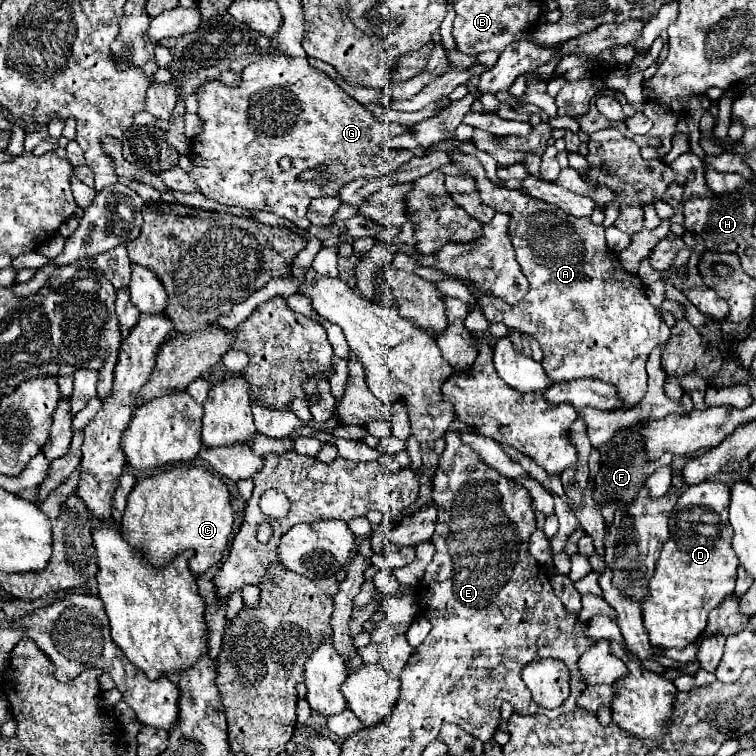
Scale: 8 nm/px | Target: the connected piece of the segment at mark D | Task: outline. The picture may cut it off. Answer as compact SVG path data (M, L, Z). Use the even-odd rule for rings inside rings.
M707 480L697 486L687 488L669 516L669 540L663 544L661 556L657 560L655 574L649 584L649 600L643 604L643 622L653 646L659 648L685 648L693 644L707 624L707 616L717 608L727 596L733 594L739 560L731 548L731 526L727 520L731 488L719 480Z

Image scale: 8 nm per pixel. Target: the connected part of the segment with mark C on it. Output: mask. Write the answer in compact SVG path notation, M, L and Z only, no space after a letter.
M175 466L171 470L163 470L155 476L137 478L135 488L127 500L127 508L123 512L123 536L129 540L129 544L143 548L147 552L147 558L153 566L167 564L183 550L195 550L195 556L189 560L189 568L193 574L203 574L207 568L215 566L223 558L223 550L227 548L229 536L233 532L233 520L235 512L231 508L229 500L229 486L213 472L209 472L203 466Z

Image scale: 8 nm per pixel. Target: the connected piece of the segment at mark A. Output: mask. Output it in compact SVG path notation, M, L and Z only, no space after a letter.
M459 150L449 152L449 156L477 180L477 188L485 204L491 204L497 212L511 214L511 242L517 254L517 262L529 280L527 298L515 306L509 306L489 292L479 296L477 304L483 316L487 316L489 322L501 322L507 328L517 328L523 334L533 334L543 350L541 366L553 382L593 376L615 386L619 396L623 396L623 404L627 404L627 410L637 406L647 392L645 362L649 358L649 352L657 344L665 342L671 336L671 330L647 300L641 278L637 274L625 272L621 262L615 260L619 256L605 244L605 226L593 224L591 218L567 216L567 212L559 212L559 208L551 208L551 204L535 200L533 196L527 196L519 190L497 188L487 178L483 166L475 156L465 156Z

